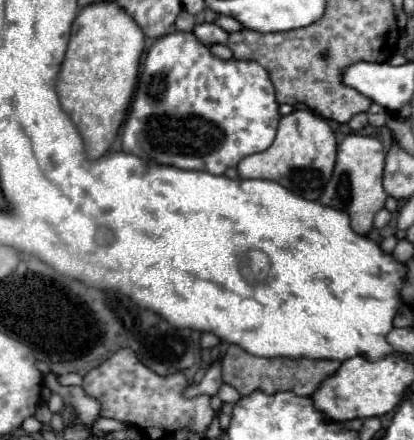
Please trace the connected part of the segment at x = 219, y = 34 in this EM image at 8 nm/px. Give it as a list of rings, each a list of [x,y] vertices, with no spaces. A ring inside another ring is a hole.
[[[211,22],[211,24],[197,24],[195,26],[195,36],[203,42],[203,44],[207,44],[207,46],[211,46],[211,44],[215,44],[215,42],[221,42],[221,44],[227,44],[227,40],[229,40],[229,32],[225,32],[221,26],[217,26],[215,22]]]

